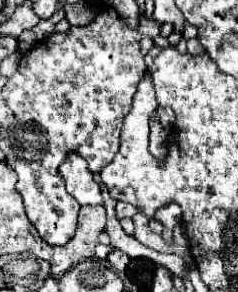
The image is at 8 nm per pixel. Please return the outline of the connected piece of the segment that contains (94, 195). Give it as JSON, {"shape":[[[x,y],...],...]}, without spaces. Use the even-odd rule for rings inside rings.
{"shape":[[[68,152],[66,160],[58,166],[58,174],[64,180],[66,192],[78,200],[80,206],[102,204],[100,186],[94,182],[86,160],[78,152]]]}

